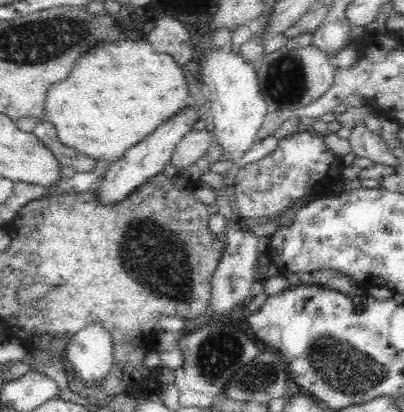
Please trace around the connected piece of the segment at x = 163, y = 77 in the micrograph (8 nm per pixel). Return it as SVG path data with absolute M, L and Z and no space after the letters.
M125 36L107 40L109 44L95 46L85 56L77 60L71 73L61 82L51 86L44 103L44 119L50 121L56 129L58 140L82 152L91 158L107 158L114 163L128 148L141 143L151 135L157 126L171 119L173 113L179 113L190 103L183 70L171 56L155 52L153 45L146 38Z

